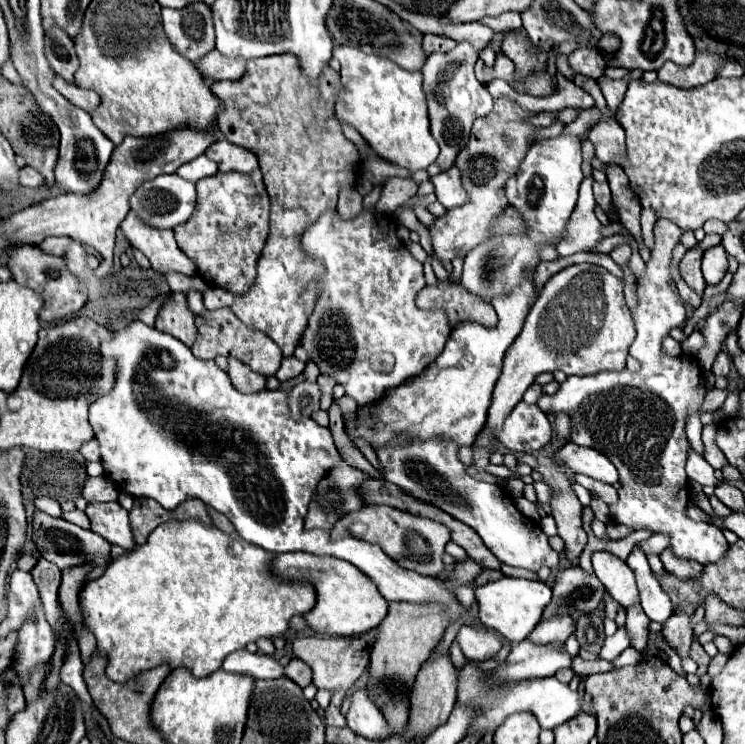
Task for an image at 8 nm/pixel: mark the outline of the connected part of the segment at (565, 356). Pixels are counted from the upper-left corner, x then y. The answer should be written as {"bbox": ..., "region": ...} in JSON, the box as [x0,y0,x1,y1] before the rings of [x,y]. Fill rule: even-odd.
{"bbox":[474,264,636,470],"region":[[[574,264],[554,274],[530,308],[520,336],[506,352],[502,376],[494,388],[486,428],[474,444],[474,466],[484,470],[490,462],[490,444],[494,430],[502,426],[506,414],[522,400],[524,392],[542,372],[562,370],[564,374],[588,376],[602,370],[624,370],[632,340],[636,338],[634,322],[624,300],[622,280],[596,264]]]}

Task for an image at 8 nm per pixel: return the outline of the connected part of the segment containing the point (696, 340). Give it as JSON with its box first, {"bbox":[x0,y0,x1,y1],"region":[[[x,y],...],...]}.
{"bbox":[681,331,704,357],"region":[[[699,331],[691,333],[687,339],[681,343],[682,353],[684,355],[696,357],[698,351],[704,345],[704,338]]]}

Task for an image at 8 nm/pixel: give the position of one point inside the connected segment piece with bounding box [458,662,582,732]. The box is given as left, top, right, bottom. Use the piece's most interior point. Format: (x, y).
(552, 702)

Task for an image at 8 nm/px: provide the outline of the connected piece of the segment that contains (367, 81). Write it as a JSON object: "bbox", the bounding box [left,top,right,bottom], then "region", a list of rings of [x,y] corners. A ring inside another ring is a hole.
{"bbox":[334,46,440,172],"region":[[[336,46],[334,58],[342,64],[342,92],[336,98],[336,116],[354,126],[374,152],[388,162],[404,166],[410,172],[436,162],[440,148],[430,134],[422,74],[406,72],[382,56],[364,54],[350,46]]]}

